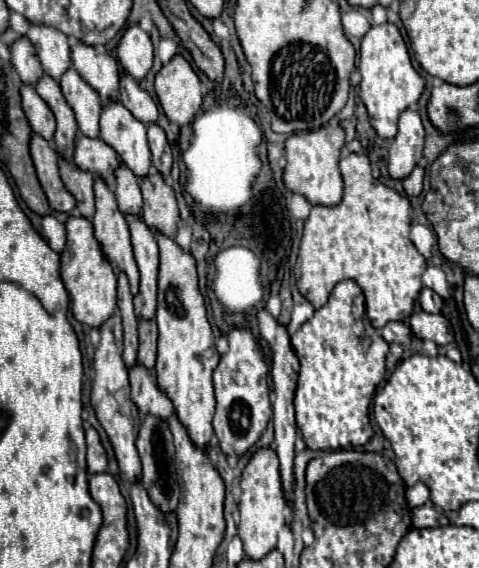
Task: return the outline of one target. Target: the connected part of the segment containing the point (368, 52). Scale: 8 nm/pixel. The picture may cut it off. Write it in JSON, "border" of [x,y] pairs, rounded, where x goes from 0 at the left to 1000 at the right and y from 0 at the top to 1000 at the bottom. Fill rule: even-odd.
{"border":[[[808,39],[795,46],[775,46],[775,53],[758,63],[749,127],[758,134],[749,148],[749,173],[770,197],[775,222],[795,243],[825,243],[833,201],[871,183],[887,155],[887,141],[866,127],[841,63],[825,42]]]}

